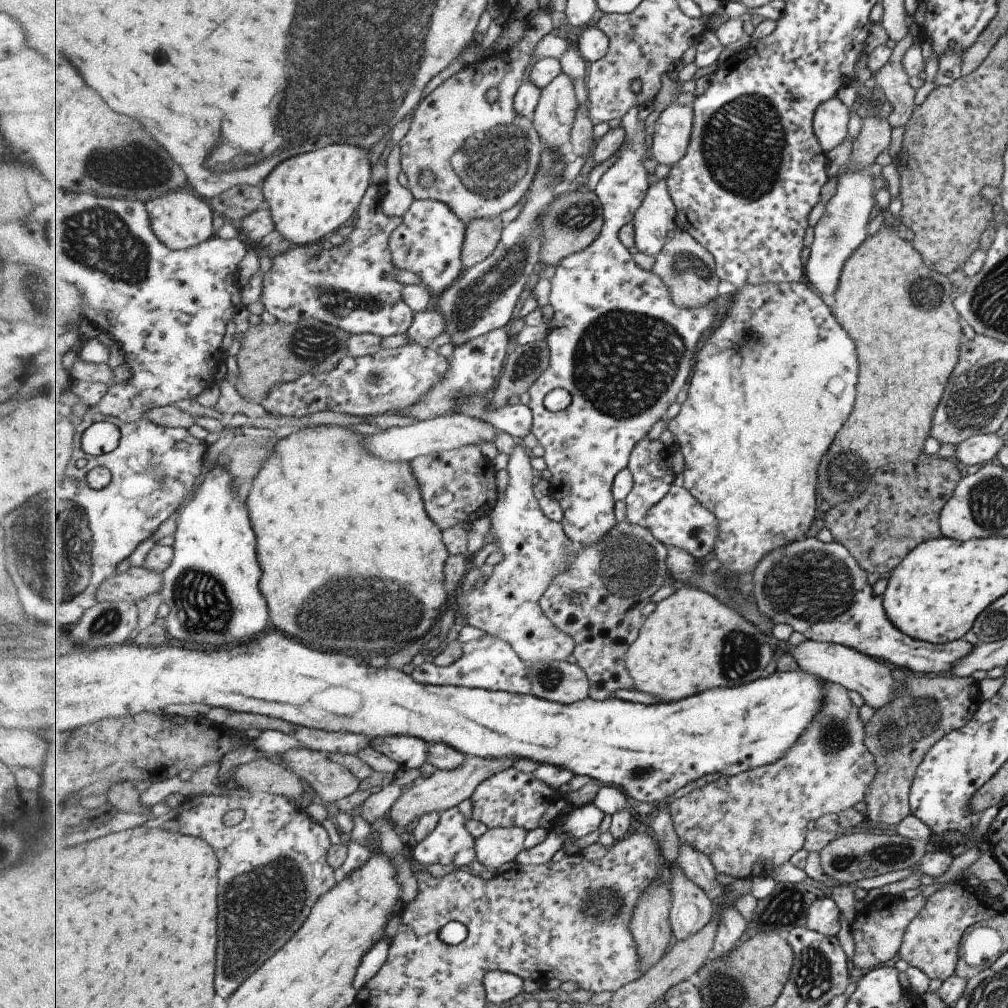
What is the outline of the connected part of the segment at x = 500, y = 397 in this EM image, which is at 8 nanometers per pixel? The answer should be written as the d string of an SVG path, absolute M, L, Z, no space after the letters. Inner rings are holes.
M548 338L525 345L514 345L507 359L503 378L499 380L497 392L492 398L492 408L504 408L512 396L531 392L532 386L550 368L551 356Z

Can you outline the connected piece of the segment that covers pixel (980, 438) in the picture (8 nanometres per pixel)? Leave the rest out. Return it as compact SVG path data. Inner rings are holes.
M996 433L970 436L956 445L954 459L966 466L984 465L988 460L996 461L996 454L1000 452L1004 443L1004 436L998 436Z

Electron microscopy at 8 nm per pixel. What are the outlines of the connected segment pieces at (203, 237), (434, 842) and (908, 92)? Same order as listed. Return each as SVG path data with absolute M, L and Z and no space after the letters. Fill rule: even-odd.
M191 188L171 192L171 194L150 201L147 205L158 238L161 238L162 242L170 246L172 250L187 251L193 246L209 241L216 235L214 220L218 212L213 209L211 202L203 199Z
M458 807L440 816L440 824L415 848L415 862L425 868L430 864L453 864L456 868L477 866L477 838L466 828L466 818Z
M906 32L906 36L897 42L890 60L874 76L876 86L882 88L884 98L892 106L888 126L894 129L906 126L915 109L914 99L917 90L912 88L909 76L904 72L904 55L913 42L912 34Z

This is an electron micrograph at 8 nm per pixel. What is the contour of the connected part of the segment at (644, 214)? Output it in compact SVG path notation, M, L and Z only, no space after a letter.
M667 179L656 180L635 218L637 248L644 254L657 257L668 244L670 232L678 228L676 217L677 204Z

